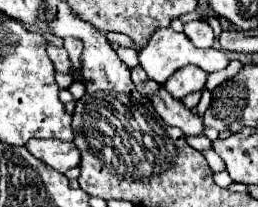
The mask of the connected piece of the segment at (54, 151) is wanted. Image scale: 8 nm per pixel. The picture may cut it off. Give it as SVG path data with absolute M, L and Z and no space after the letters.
M32 140L26 144L28 152L36 156L46 166L66 172L70 168L80 166L80 150L74 142L62 142L62 140Z

